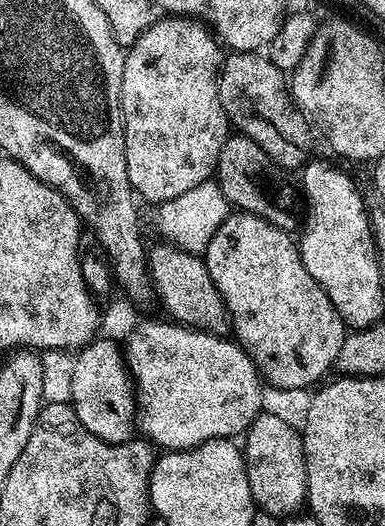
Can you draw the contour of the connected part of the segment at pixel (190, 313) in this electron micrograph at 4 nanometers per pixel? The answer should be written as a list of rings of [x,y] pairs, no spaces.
[[[176,246],[156,248],[150,252],[150,275],[158,296],[164,299],[173,321],[193,330],[224,334],[229,331],[230,321],[223,298],[218,294],[214,282],[199,255],[186,252]]]

